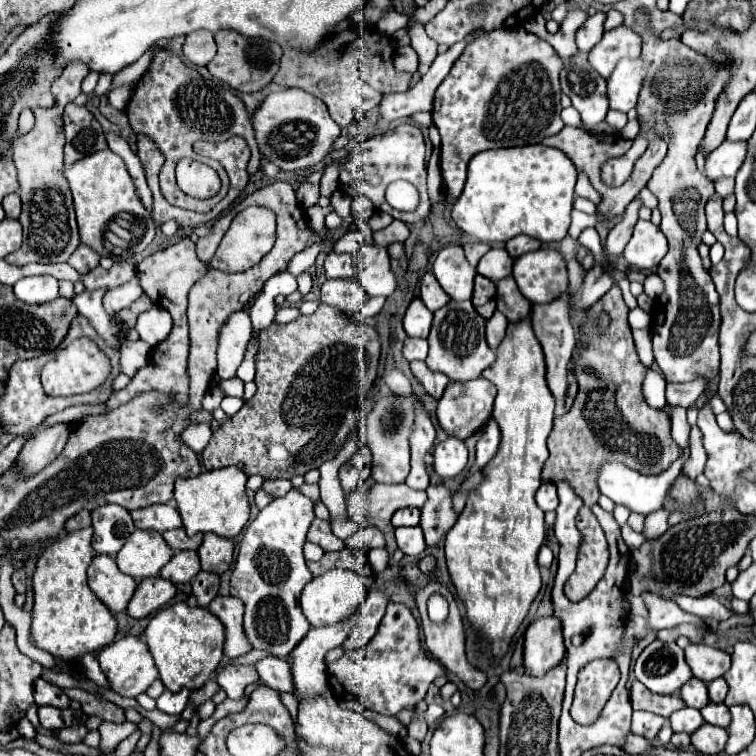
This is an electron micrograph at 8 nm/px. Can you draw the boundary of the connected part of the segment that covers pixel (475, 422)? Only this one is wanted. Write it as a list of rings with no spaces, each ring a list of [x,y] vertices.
[[[476,378],[470,382],[450,382],[446,386],[444,396],[438,400],[438,424],[448,436],[456,436],[460,440],[466,440],[474,432],[478,432],[488,418],[492,416],[492,404],[496,398],[496,388],[486,378]]]

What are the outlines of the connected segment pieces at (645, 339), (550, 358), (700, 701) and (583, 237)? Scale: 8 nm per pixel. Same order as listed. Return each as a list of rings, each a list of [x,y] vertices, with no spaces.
[[[648,328],[634,330],[634,342],[636,342],[636,348],[638,348],[640,362],[646,368],[650,368],[652,362],[654,362],[654,356],[652,356],[652,332]]]
[[[568,292],[560,294],[556,300],[548,302],[548,304],[534,304],[532,306],[532,328],[536,338],[542,344],[544,356],[546,356],[546,380],[548,380],[548,388],[552,392],[552,396],[556,398],[558,408],[562,408],[564,404],[564,396],[566,396],[566,388],[568,388],[568,362],[572,358],[572,350],[576,346],[576,336],[574,336],[574,328],[570,322],[570,314],[568,314]]]
[[[692,678],[690,682],[686,682],[684,686],[682,686],[682,690],[680,690],[680,696],[682,696],[682,700],[690,706],[690,708],[704,708],[708,702],[710,702],[710,698],[708,698],[708,688],[706,688],[706,684],[702,682],[702,680],[698,680],[698,678]]]
[[[584,228],[578,240],[580,240],[580,244],[582,244],[582,246],[586,246],[586,248],[594,254],[594,260],[596,260],[596,262],[602,262],[602,260],[604,260],[604,258],[602,258],[602,256],[604,256],[604,252],[602,252],[600,238],[598,238],[596,228]]]

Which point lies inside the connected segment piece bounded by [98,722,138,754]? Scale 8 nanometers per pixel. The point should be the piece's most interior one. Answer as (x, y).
(111, 734)

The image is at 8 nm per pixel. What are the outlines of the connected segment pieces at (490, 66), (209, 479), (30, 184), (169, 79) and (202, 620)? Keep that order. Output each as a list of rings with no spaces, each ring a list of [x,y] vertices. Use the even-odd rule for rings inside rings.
[[[523,26],[492,30],[488,36],[480,36],[466,46],[462,56],[454,62],[450,74],[438,86],[432,108],[434,126],[442,136],[440,172],[446,186],[446,202],[460,196],[466,182],[466,166],[474,154],[490,148],[538,144],[564,128],[560,118],[560,70],[562,60],[554,48],[546,40],[527,32]]]
[[[236,466],[202,472],[190,480],[178,480],[178,484],[174,488],[174,498],[176,498],[176,506],[178,506],[178,512],[184,522],[186,534],[194,536],[198,532],[202,532],[202,534],[212,532],[222,538],[238,536],[250,518],[246,480],[248,480],[248,476]]]
[[[70,64],[70,68],[64,68],[64,72],[54,80],[50,88],[56,104],[52,108],[34,108],[32,110],[36,116],[34,130],[14,142],[12,158],[14,158],[14,166],[18,170],[18,182],[20,182],[20,190],[18,190],[22,198],[20,224],[24,226],[24,244],[20,246],[20,250],[4,258],[8,264],[24,266],[28,262],[38,262],[38,264],[66,262],[80,244],[72,194],[64,178],[62,112],[64,112],[64,106],[80,94],[80,82],[84,80],[86,74],[88,74],[88,68],[84,64]]]
[[[164,48],[154,50],[152,62],[150,62],[148,70],[144,72],[144,76],[138,80],[134,94],[126,106],[126,116],[128,116],[132,130],[136,134],[144,134],[150,140],[154,140],[158,150],[164,154],[165,162],[160,170],[160,192],[172,206],[186,208],[186,210],[194,212],[208,212],[226,196],[229,190],[229,178],[220,163],[202,157],[194,151],[194,142],[198,142],[198,140],[222,142],[232,136],[242,136],[252,150],[252,158],[248,163],[247,171],[249,174],[254,174],[258,170],[260,152],[258,152],[258,146],[254,140],[252,122],[250,122],[250,116],[246,112],[244,102],[236,94],[232,94],[226,86],[216,84],[212,80],[204,80],[194,68],[186,66],[170,50],[164,50]],[[184,156],[205,162],[205,164],[214,167],[221,175],[225,173],[225,184],[221,184],[221,188],[215,196],[208,198],[208,200],[198,200],[198,198],[186,195],[178,188],[174,170],[176,170],[178,160]]]
[[[176,602],[172,606],[162,608],[148,622],[144,636],[150,654],[160,670],[160,680],[170,692],[180,692],[182,688],[202,688],[224,656],[224,626],[212,612],[200,606],[190,608],[184,602]]]

